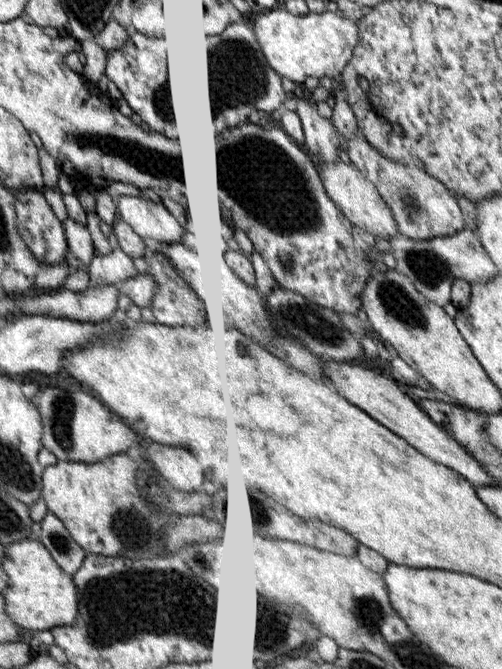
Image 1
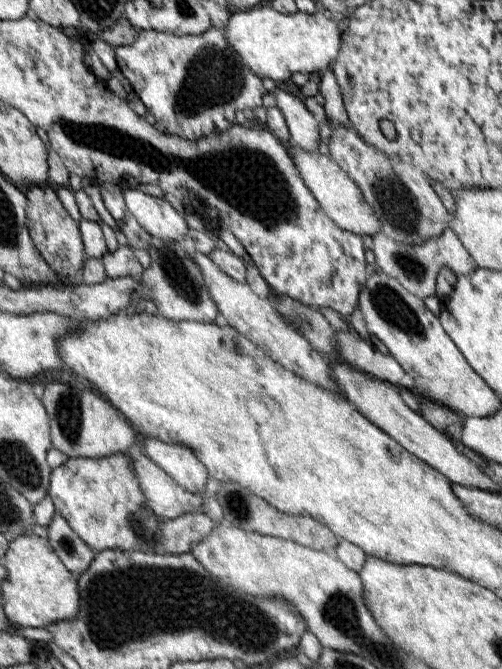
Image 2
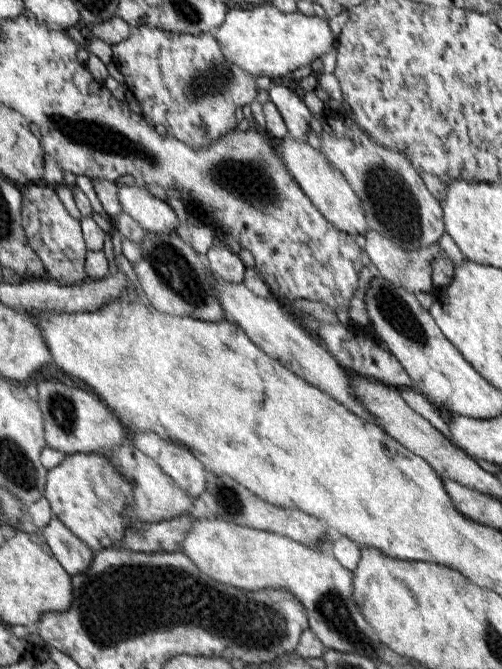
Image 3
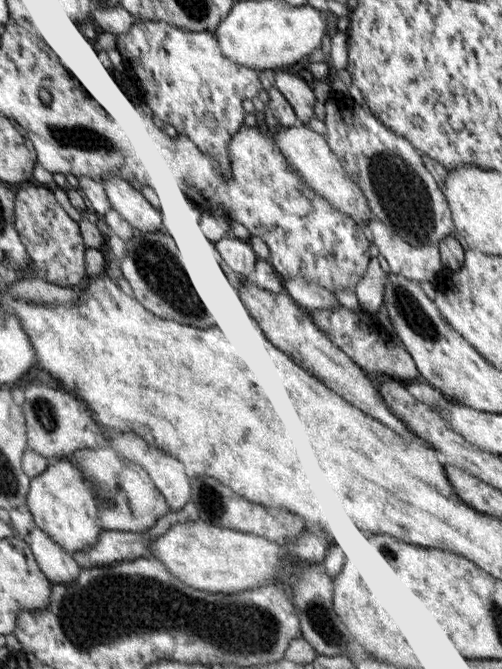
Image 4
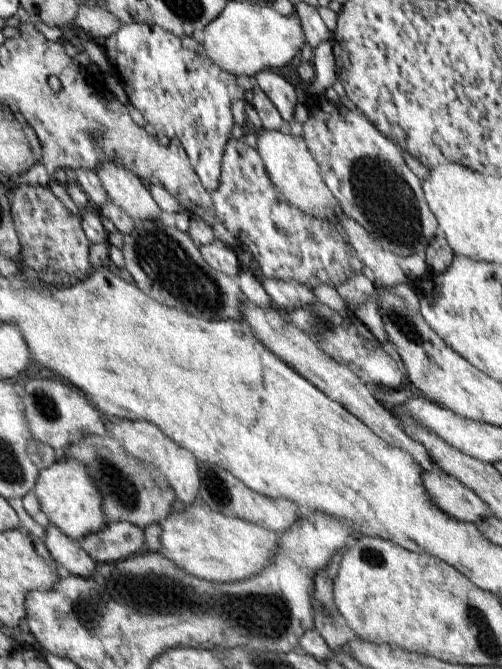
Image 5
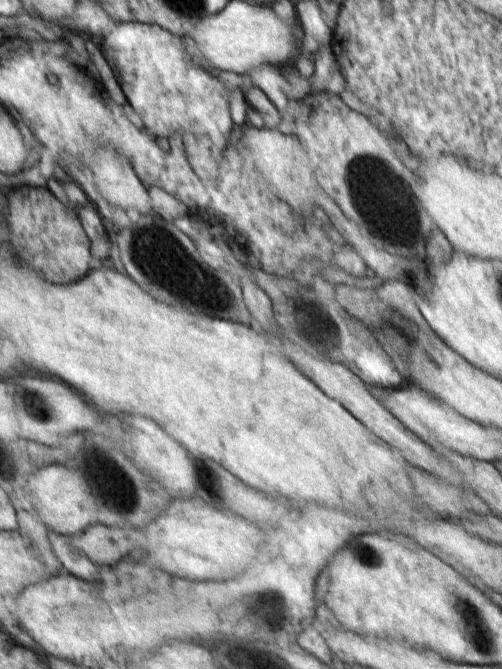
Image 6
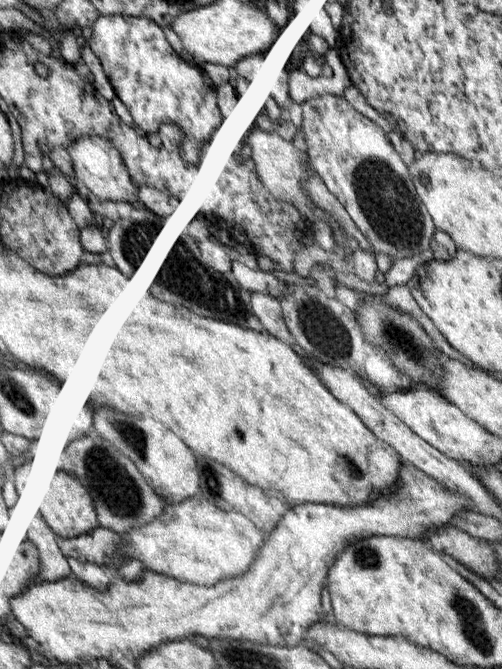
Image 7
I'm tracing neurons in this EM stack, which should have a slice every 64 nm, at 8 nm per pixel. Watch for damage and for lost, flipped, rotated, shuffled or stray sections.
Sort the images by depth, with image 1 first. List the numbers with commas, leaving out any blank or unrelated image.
1, 2, 3, 4, 5, 6, 7

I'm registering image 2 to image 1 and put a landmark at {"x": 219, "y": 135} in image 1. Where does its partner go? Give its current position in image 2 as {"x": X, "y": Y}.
{"x": 203, "y": 135}

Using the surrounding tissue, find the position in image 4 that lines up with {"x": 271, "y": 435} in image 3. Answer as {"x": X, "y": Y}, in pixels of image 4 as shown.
{"x": 264, "y": 439}

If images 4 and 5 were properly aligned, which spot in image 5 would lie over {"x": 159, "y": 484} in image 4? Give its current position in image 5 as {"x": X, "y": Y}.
{"x": 172, "y": 476}

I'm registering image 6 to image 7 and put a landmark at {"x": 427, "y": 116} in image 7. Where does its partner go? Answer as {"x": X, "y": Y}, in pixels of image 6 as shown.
{"x": 424, "y": 114}

